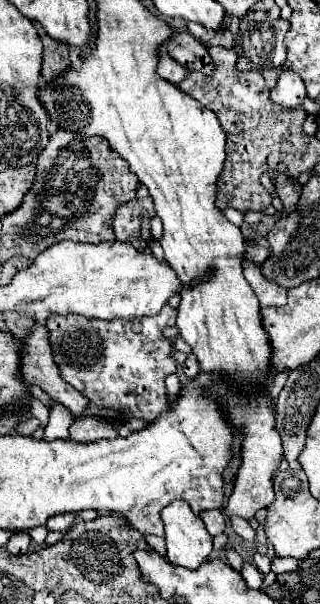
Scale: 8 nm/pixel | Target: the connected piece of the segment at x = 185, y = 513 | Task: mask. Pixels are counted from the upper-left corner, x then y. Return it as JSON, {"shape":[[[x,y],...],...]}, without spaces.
{"shape":[[[187,501],[169,503],[161,511],[161,521],[165,525],[167,557],[171,563],[197,569],[213,551],[211,535]]]}

